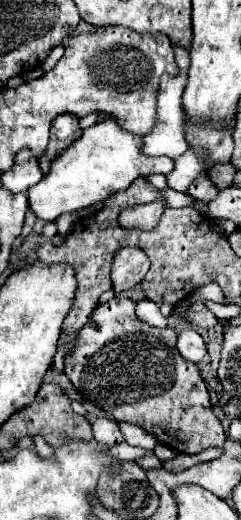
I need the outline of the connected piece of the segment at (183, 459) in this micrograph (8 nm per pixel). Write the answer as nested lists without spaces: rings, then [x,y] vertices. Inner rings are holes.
[[[208,448],[198,454],[178,454],[176,458],[162,462],[162,467],[169,472],[182,472],[196,464],[210,461],[210,458],[218,458],[222,454],[222,448]]]

